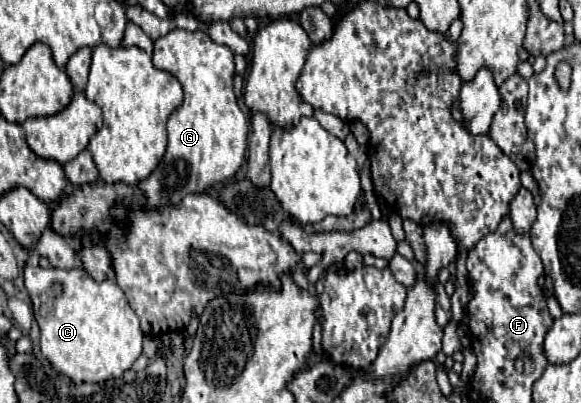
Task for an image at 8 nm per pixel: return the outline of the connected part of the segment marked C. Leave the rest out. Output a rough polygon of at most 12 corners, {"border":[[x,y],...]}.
{"border":[[24,267],[42,355],[74,383],[120,377],[142,329],[114,281]]}

